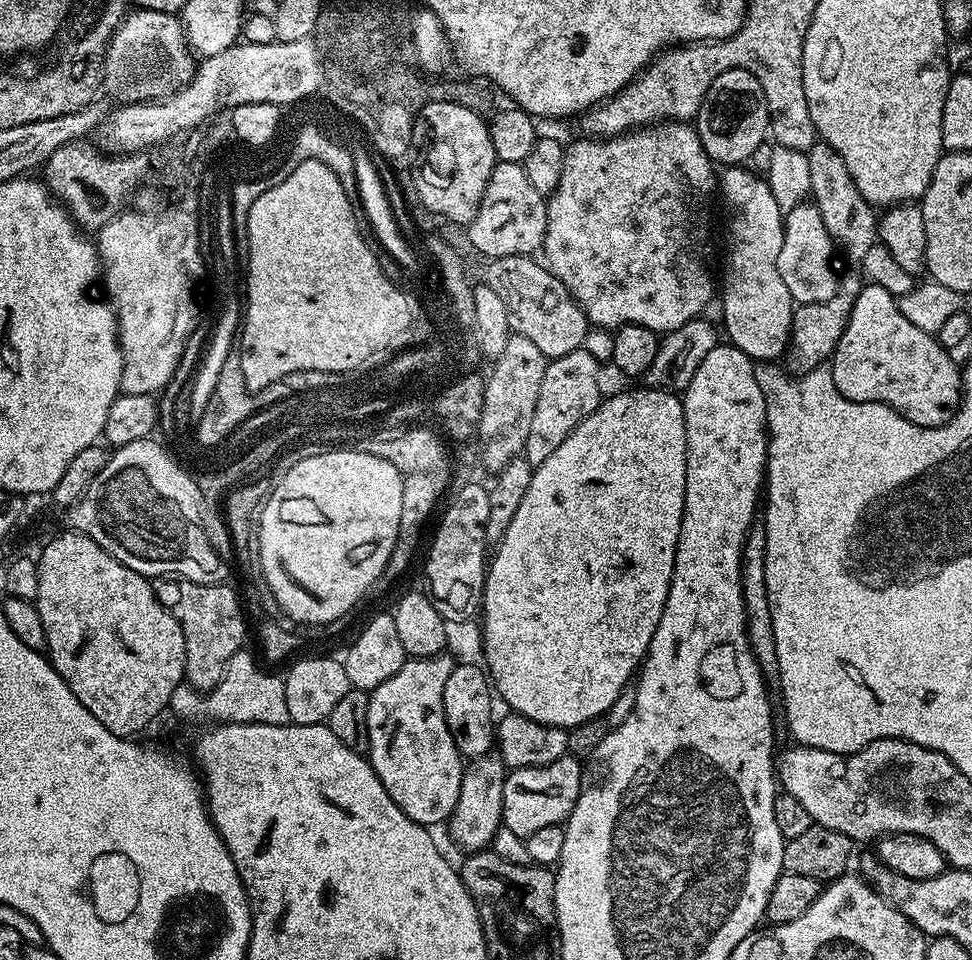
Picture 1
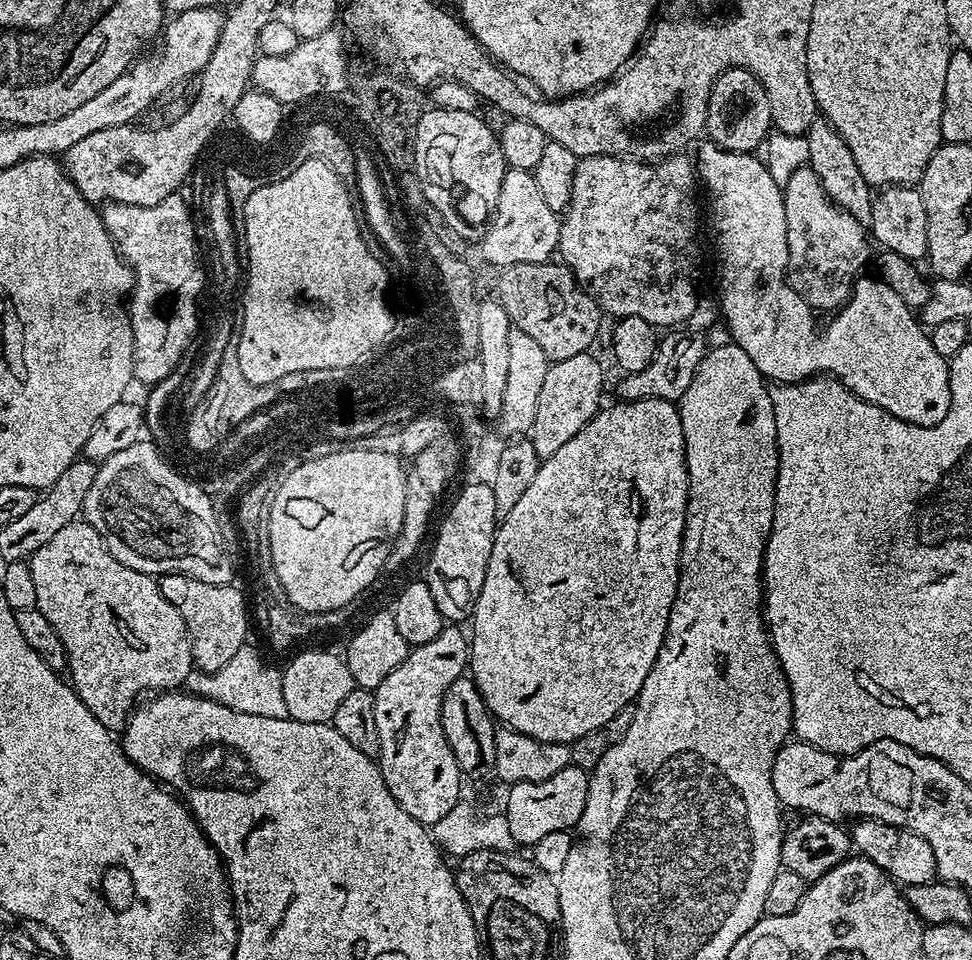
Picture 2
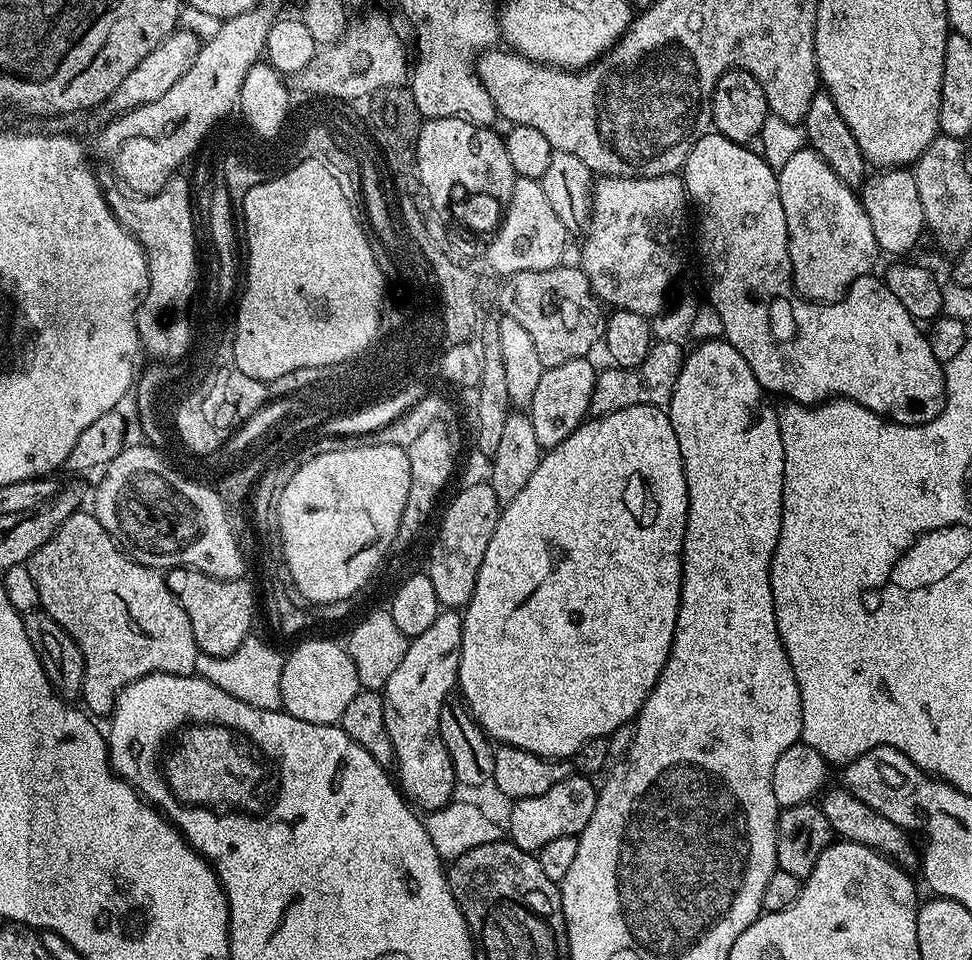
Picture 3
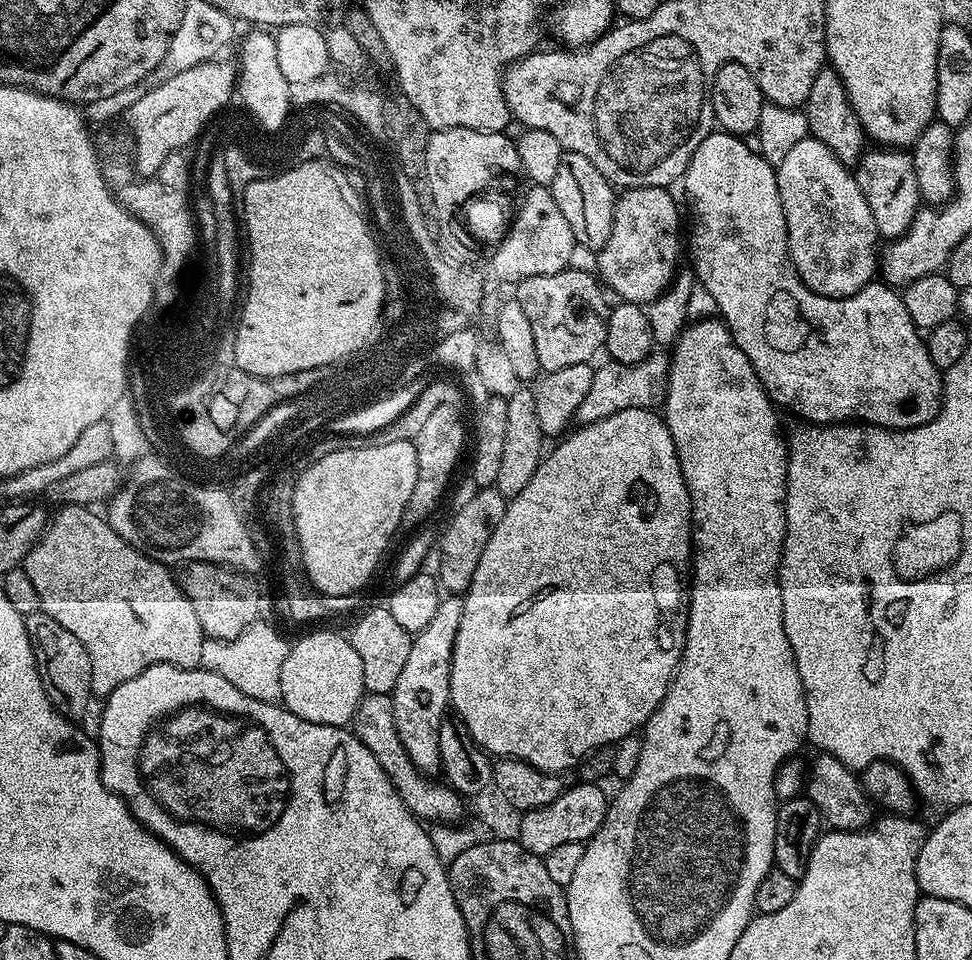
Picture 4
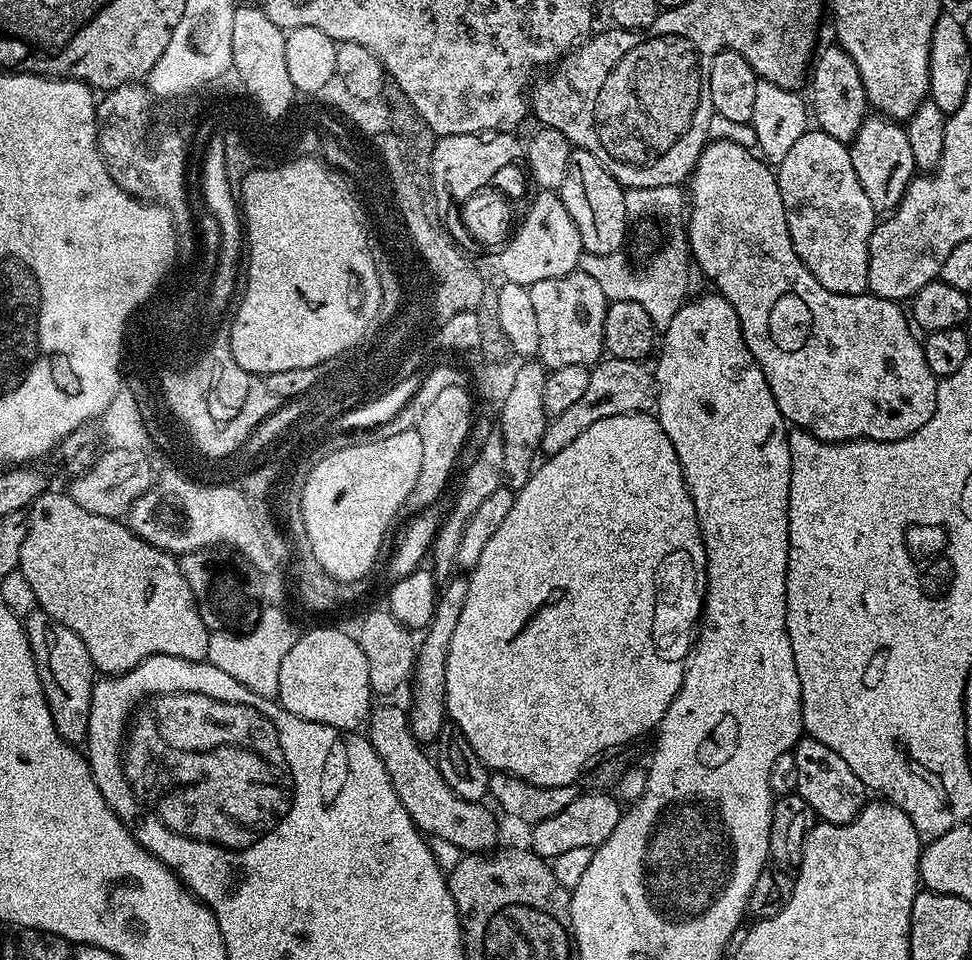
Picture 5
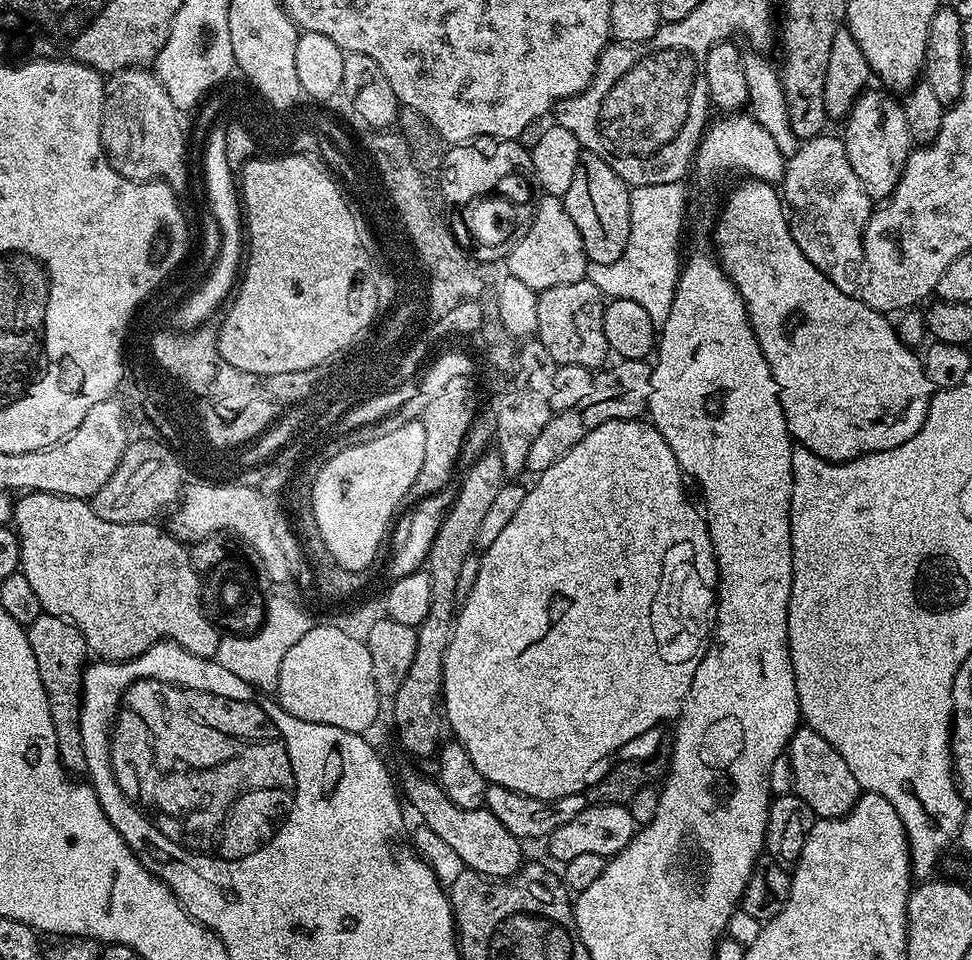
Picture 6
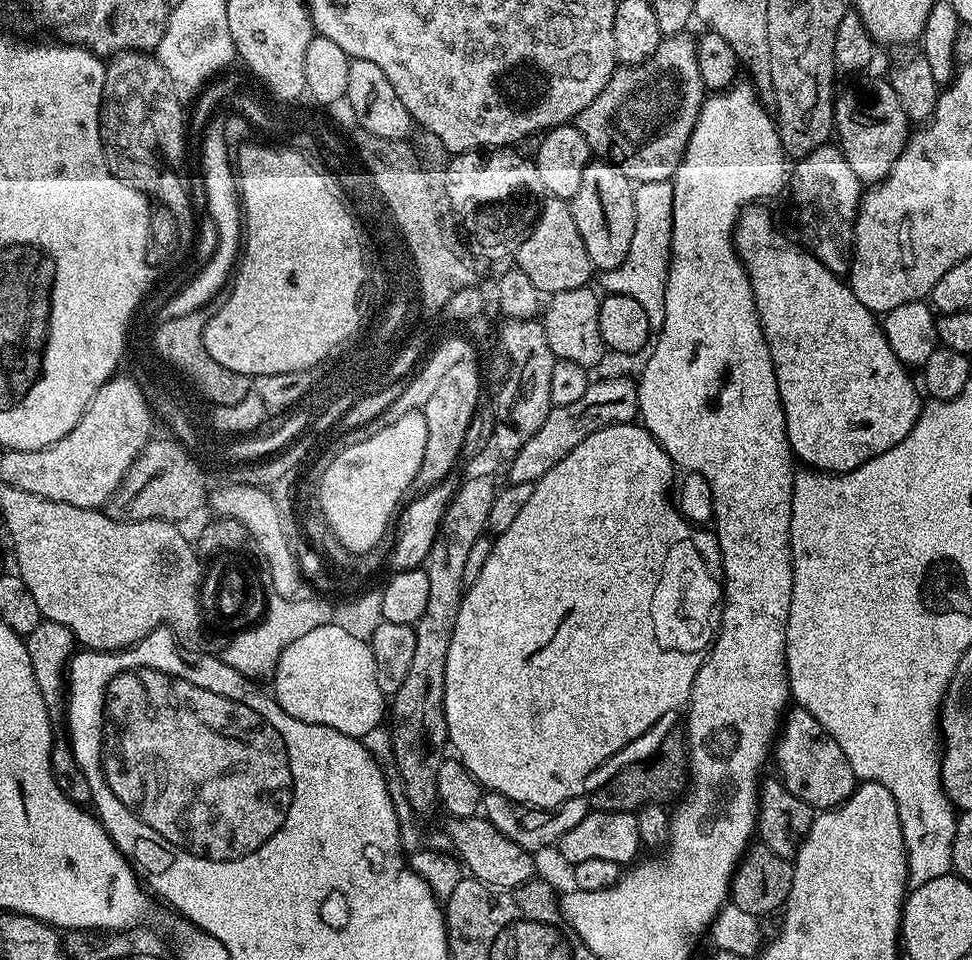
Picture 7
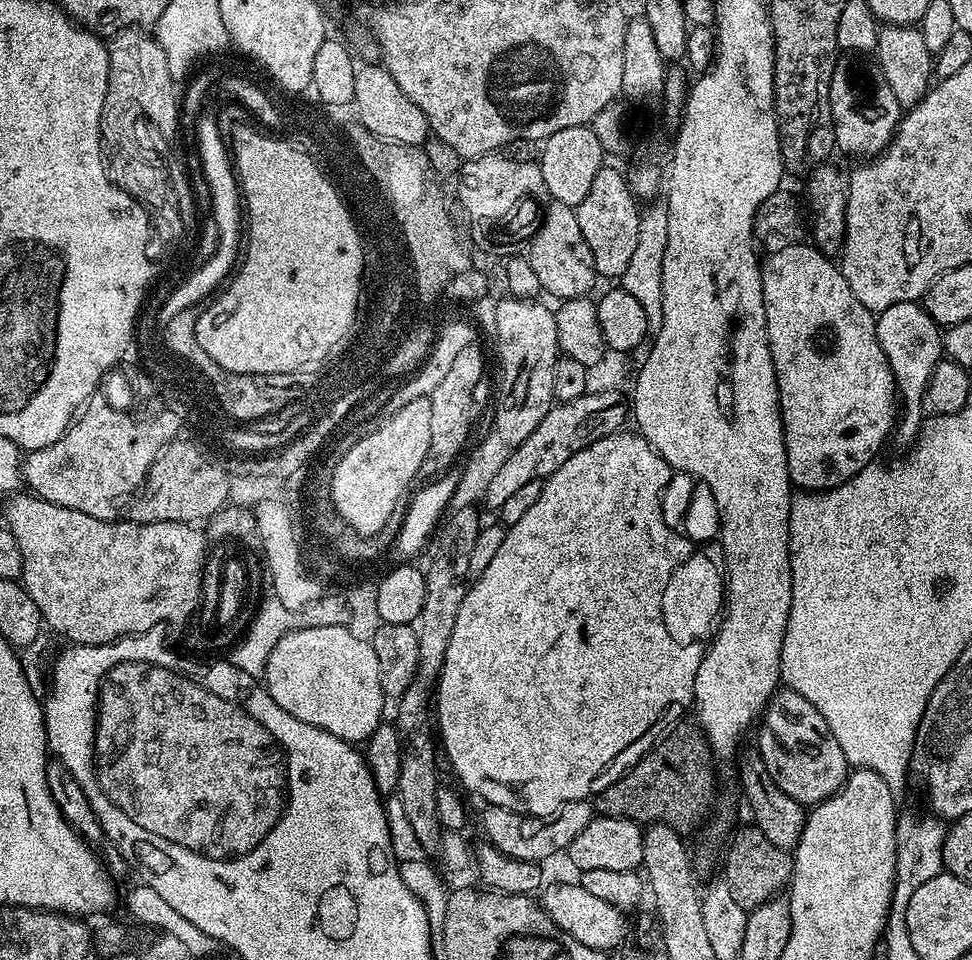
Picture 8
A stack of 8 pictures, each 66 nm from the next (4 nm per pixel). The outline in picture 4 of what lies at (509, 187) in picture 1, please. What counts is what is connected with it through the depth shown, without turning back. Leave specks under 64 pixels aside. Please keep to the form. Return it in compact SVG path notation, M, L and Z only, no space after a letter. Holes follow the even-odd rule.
M532 186L529 189L524 201L515 209L510 229L503 233L494 248L491 275L500 282L519 282L538 274L558 274L568 267L570 252L577 244L570 222L566 222L562 210L558 210L558 202L554 202L551 187Z

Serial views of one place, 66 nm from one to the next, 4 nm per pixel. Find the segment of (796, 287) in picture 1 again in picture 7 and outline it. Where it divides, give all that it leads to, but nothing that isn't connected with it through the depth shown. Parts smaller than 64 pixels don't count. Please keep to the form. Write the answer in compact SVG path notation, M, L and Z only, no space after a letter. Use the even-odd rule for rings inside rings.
M827 144L812 151L793 165L788 190L798 212L801 243L832 273L842 276L850 268L853 226L864 188L854 170L846 163L837 145Z

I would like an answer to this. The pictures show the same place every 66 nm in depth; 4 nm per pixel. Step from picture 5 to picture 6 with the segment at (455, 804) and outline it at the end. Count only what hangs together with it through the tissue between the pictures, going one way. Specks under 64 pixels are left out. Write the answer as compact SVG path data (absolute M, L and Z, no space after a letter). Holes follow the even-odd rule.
M408 768L404 777L401 780L399 777L398 780L403 799L412 803L412 808L420 815L421 822L464 863L461 865L465 869L494 880L505 880L515 874L526 860L523 850L520 849L523 848L521 841L514 834L510 834L510 830L506 830L506 826L502 826L498 818L494 818L490 809L482 807L462 810L462 806L454 806L454 802L446 798L439 783L431 775L428 776Z

